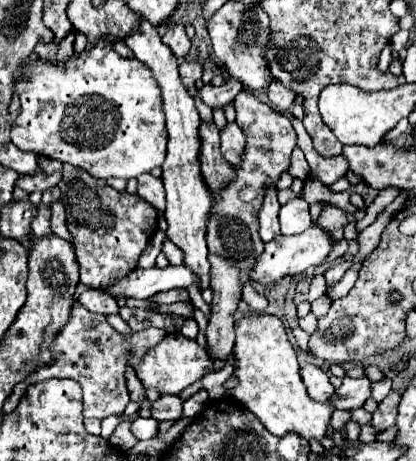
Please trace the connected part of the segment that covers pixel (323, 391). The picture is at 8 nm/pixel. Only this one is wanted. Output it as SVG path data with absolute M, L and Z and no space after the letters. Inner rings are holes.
M306 364L304 368L300 368L300 376L302 382L306 386L306 392L312 400L316 402L326 402L332 394L334 394L334 386L328 380L328 374L312 364Z

